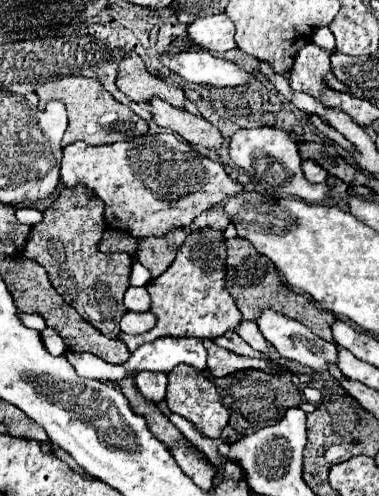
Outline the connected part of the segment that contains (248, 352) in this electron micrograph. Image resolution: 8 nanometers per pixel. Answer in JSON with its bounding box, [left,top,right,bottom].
[213,332,267,358]

